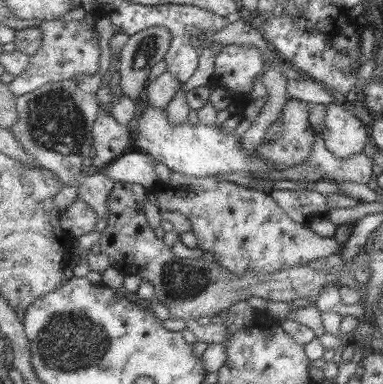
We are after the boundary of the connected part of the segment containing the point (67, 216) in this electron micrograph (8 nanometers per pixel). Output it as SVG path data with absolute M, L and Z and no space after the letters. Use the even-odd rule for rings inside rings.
M77 196L75 200L62 211L62 227L73 237L78 238L81 235L87 235L94 231L99 223L99 215L87 203Z

